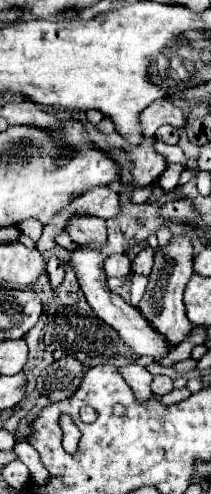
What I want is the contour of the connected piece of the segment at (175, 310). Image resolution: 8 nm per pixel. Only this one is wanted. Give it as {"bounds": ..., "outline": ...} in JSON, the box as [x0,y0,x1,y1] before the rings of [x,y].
{"bounds":[137,233,193,347],"outline":[[[177,233],[171,237],[167,247],[155,249],[155,263],[153,263],[153,269],[149,273],[147,291],[141,297],[137,309],[147,319],[147,323],[157,333],[161,333],[165,337],[165,341],[171,347],[177,347],[191,333],[191,325],[189,325],[183,301],[185,285],[189,283],[191,275],[193,275],[193,243],[191,243],[191,237],[187,237],[185,233]]]}

